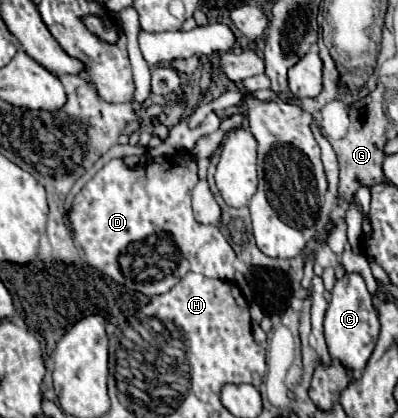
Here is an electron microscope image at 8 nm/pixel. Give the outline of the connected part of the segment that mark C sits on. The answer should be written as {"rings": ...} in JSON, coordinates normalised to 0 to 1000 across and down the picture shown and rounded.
{"rings":[[[897,651],[867,656],[857,670],[842,675],[837,713],[817,751],[817,813],[837,866],[862,871],[882,890],[907,890],[947,823],[947,804],[952,804],[952,761],[912,660]]]}

